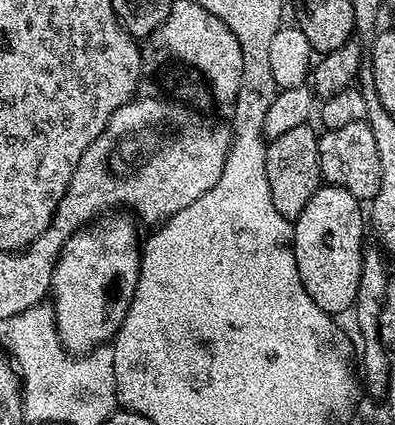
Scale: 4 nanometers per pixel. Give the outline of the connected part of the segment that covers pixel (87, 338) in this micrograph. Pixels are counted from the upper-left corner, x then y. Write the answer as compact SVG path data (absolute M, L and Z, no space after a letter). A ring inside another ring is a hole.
M107 214L77 231L62 246L52 273L54 324L64 349L75 355L85 355L113 340L136 293L142 260L140 238L137 229L118 215Z

